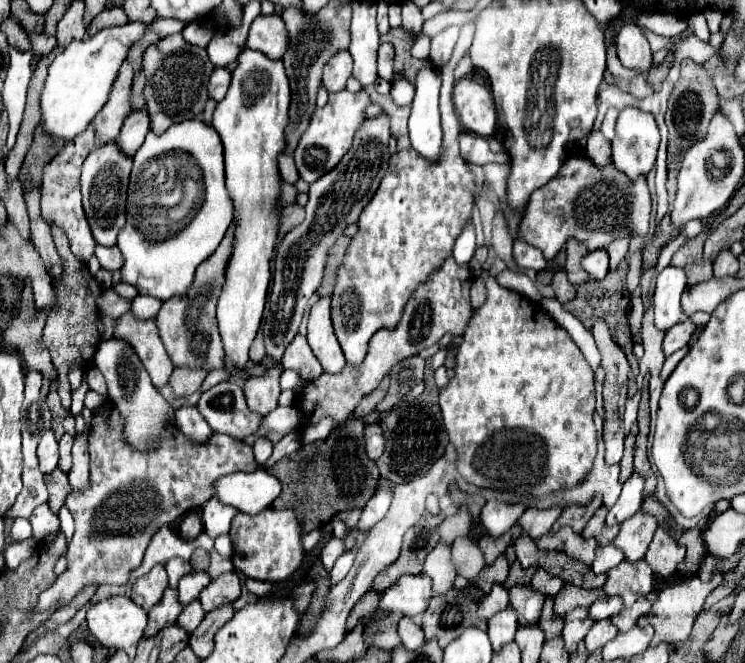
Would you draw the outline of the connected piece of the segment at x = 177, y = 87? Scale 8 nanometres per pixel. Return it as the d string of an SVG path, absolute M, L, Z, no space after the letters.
M170 35L148 47L144 53L144 73L148 77L146 89L146 109L150 113L152 131L162 135L170 125L182 123L186 119L198 117L208 99L208 77L214 71L212 61L204 47L190 45L182 39L182 35Z

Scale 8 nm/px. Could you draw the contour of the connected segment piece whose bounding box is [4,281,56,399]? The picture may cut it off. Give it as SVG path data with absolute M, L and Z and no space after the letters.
M26 281L22 291L22 307L14 317L10 327L4 331L4 343L20 353L28 369L36 369L42 373L42 399L48 395L50 383L56 379L54 365L50 361L50 353L42 343L42 329L46 323L46 311L38 311L32 297L32 287Z

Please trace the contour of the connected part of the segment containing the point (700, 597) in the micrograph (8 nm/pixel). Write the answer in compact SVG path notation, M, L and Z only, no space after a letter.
M716 571L716 573L712 575L712 579L706 581L706 583L700 581L700 579L694 575L694 577L686 579L686 581L680 581L680 583L676 583L676 585L666 587L666 589L658 595L658 599L652 603L650 613L644 617L644 623L650 623L650 625L654 627L654 631L656 631L652 643L654 643L654 645L658 645L658 643L662 643L662 641L664 641L664 643L678 643L678 641L688 639L688 637L690 637L690 631L692 631L692 625L694 625L698 613L702 611L704 599L720 585L720 581L722 581L722 571Z

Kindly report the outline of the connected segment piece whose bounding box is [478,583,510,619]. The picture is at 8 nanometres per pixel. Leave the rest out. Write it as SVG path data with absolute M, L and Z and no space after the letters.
M494 585L492 587L492 591L484 597L484 601L478 605L478 615L480 617L492 617L494 613L498 613L498 611L502 611L502 609L506 609L510 605L510 601L508 601L508 591L502 587L502 585Z

